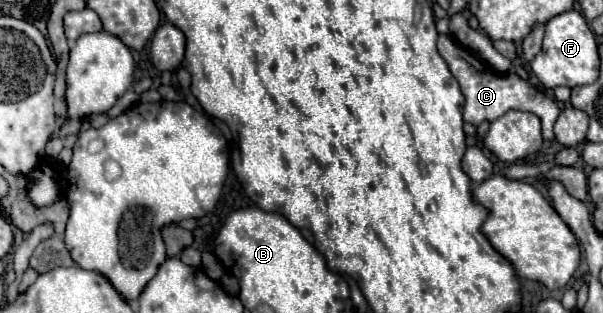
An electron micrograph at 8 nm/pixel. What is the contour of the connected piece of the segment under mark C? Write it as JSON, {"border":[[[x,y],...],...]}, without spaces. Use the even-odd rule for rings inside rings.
{"border":[[[440,35],[438,37],[438,53],[442,55],[442,59],[448,63],[452,75],[456,77],[456,81],[460,83],[460,91],[466,97],[466,105],[464,105],[464,121],[480,125],[484,119],[494,121],[496,117],[504,115],[510,109],[522,109],[522,111],[530,111],[534,115],[540,117],[542,127],[544,127],[544,139],[546,141],[554,141],[554,121],[558,119],[558,105],[548,99],[544,93],[536,91],[530,87],[528,81],[516,77],[514,73],[506,73],[506,75],[498,75],[492,69],[488,69],[486,65],[482,65],[482,61],[470,53],[468,49],[464,49],[454,37],[450,35]]]}

